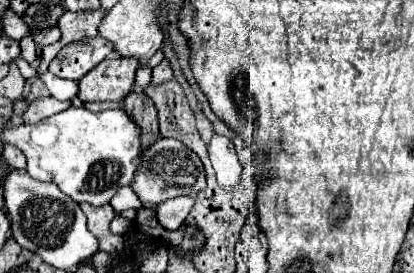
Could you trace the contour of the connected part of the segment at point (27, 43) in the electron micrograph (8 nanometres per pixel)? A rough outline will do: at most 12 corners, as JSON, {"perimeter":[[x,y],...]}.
{"perimeter":[[33,35],[23,37],[21,57],[33,63],[37,57],[37,43]]}

